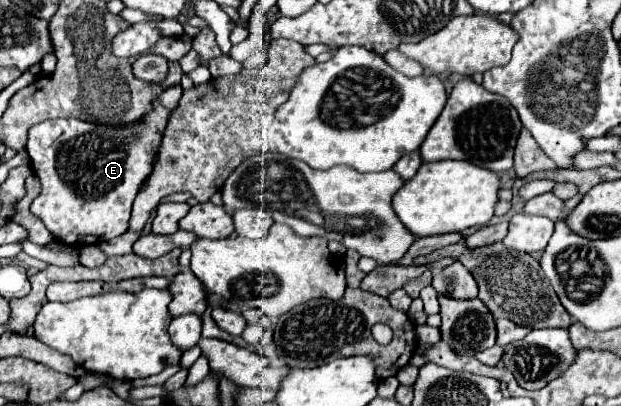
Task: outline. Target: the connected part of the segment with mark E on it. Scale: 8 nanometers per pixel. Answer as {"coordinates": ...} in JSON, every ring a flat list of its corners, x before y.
{"coordinates":[[180,83,168,87,160,93,156,103,152,103,150,115,144,115,140,123,134,125,96,125,80,119,52,119,40,125,34,125,28,133,26,151,30,155,34,173,42,181,42,193,32,203,32,213,44,221,54,239,80,247,80,245,96,245,114,237,120,237,128,231,132,201,140,189,140,185,150,177,154,167,154,155,160,149,162,133,168,123,168,115,178,107,182,95]]}

